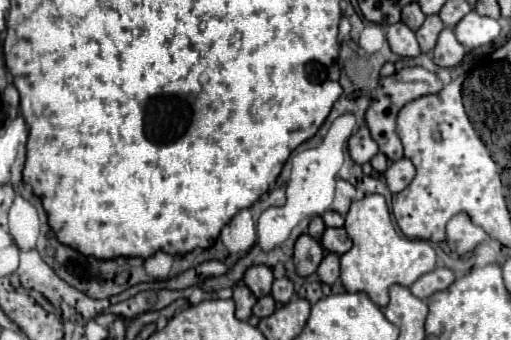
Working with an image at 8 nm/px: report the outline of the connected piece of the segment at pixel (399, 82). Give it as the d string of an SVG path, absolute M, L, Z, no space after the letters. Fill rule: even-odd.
M404 67L404 69L396 71L394 75L380 79L376 99L372 101L372 105L366 111L366 125L372 133L372 137L376 139L376 143L380 145L380 151L390 161L398 161L402 157L402 143L400 143L400 137L396 135L396 113L408 101L414 101L414 99L430 95L430 93L438 93L440 89L442 89L442 81L438 79L438 75L424 69L424 67Z

